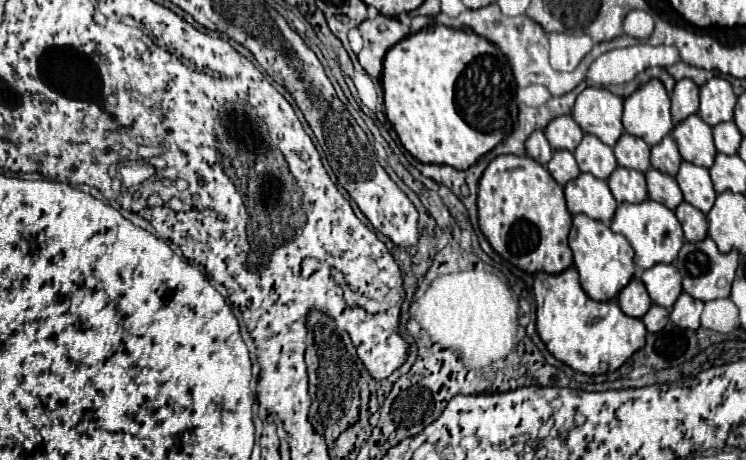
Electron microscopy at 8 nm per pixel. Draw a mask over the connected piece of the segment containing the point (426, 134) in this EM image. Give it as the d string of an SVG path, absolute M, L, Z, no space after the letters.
M429 24L419 32L405 36L385 54L381 86L385 114L393 124L393 130L397 132L405 150L425 164L447 164L459 170L469 168L483 154L495 148L507 134L511 134L517 122L517 84L513 80L509 62L495 44L471 30Z

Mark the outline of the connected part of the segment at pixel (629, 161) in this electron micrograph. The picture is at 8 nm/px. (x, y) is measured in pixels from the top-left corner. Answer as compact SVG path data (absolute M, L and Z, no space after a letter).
M623 134L617 140L617 144L613 146L613 150L615 150L617 164L623 166L623 168L633 168L633 170L639 170L639 172L647 172L651 168L651 162L649 162L651 150L637 136Z

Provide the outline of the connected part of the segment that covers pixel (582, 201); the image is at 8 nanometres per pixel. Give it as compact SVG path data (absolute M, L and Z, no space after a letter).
M583 172L575 180L569 180L563 190L571 214L587 214L589 218L601 220L603 224L611 222L617 202L605 180Z

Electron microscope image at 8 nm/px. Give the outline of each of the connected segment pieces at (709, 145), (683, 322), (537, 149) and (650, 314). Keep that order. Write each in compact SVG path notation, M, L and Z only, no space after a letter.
M699 114L687 116L687 120L681 120L679 124L675 124L671 130L671 136L677 142L683 160L693 162L697 166L711 168L717 150L713 144L711 126L703 124Z
M683 292L677 302L673 304L671 310L671 320L675 326L679 328L689 328L689 330L697 330L699 328L699 318L703 312L703 302L691 298L687 292Z
M531 132L531 136L527 136L527 156L537 160L539 164L547 164L551 160L551 154L553 150L543 132Z
M653 304L641 320L643 320L643 324L647 326L649 332L659 332L659 330L663 330L663 326L667 324L667 320L669 320L669 312L667 312L667 308Z

